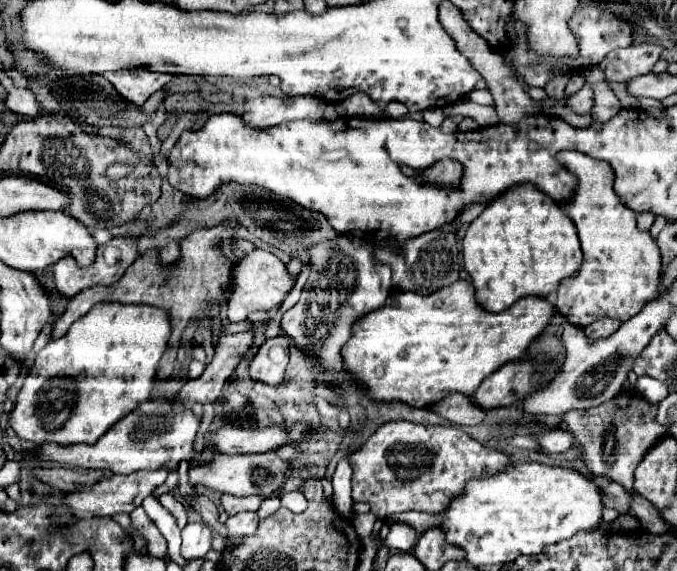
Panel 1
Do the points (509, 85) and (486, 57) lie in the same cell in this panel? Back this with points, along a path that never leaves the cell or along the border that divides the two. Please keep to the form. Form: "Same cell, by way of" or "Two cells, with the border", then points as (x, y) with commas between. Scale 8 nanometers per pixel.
Same cell, by way of (497, 73)

